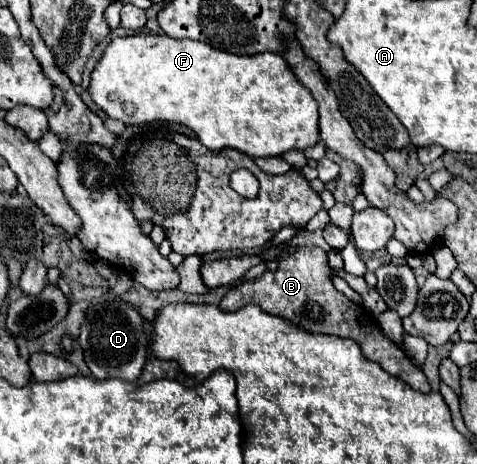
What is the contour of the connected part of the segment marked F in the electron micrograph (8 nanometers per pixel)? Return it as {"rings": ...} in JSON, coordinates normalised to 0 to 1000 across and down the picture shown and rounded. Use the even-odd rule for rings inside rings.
{"rings":[[[285,71],[285,75],[268,75],[268,80],[243,80],[226,106],[218,110],[210,136],[201,140],[201,149],[193,153],[193,179],[189,179],[189,205],[201,218],[205,231],[214,231],[222,239],[226,252],[235,256],[252,256],[264,269],[302,269],[302,265],[323,265],[323,261],[365,261],[365,265],[382,265],[390,274],[398,274],[419,308],[444,325],[470,321],[470,317],[486,317],[499,321],[507,330],[516,330],[520,338],[583,338],[608,321],[646,321],[658,317],[671,304],[671,274],[667,274],[667,222],[654,209],[654,200],[616,166],[616,157],[608,153],[608,144],[600,140],[600,131],[587,119],[574,114],[549,114],[549,119],[491,119],[491,114],[474,114],[474,110],[457,110],[432,93],[419,88],[403,88],[403,84],[361,84],[352,75],[302,75],[302,71]]]}

